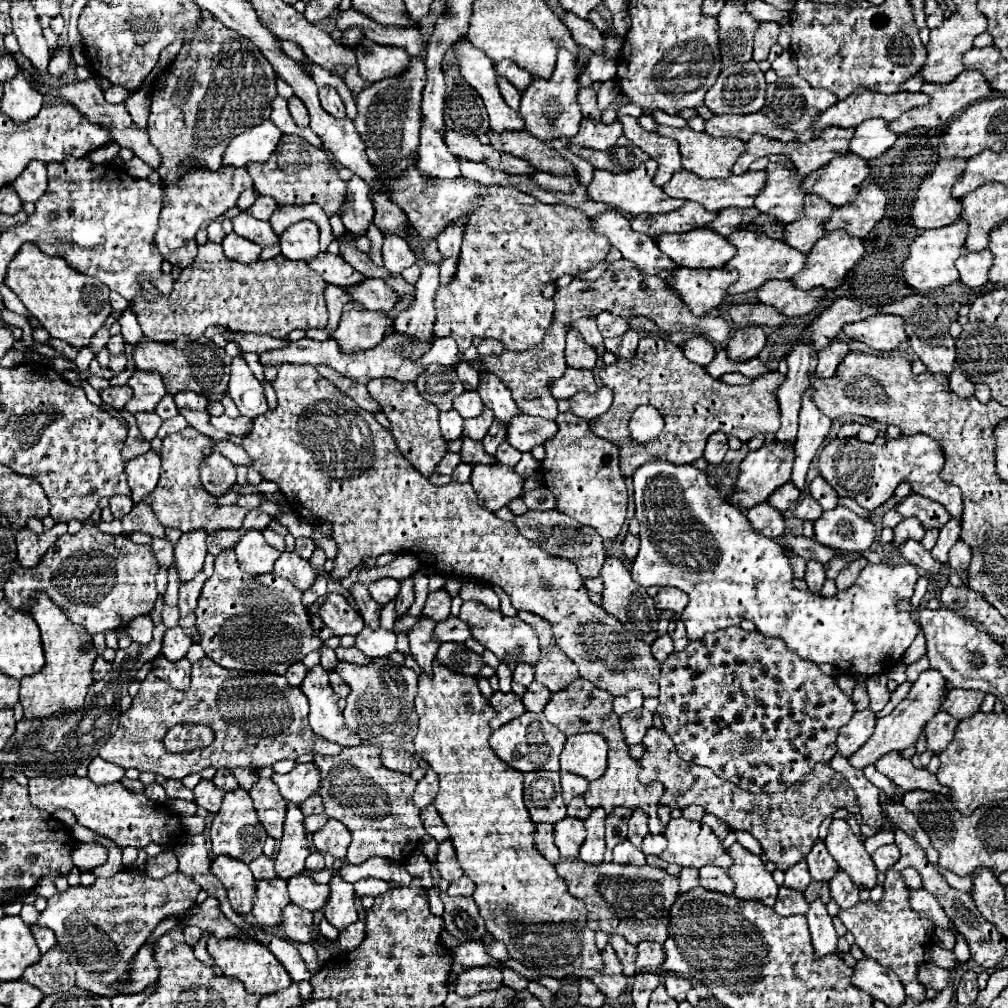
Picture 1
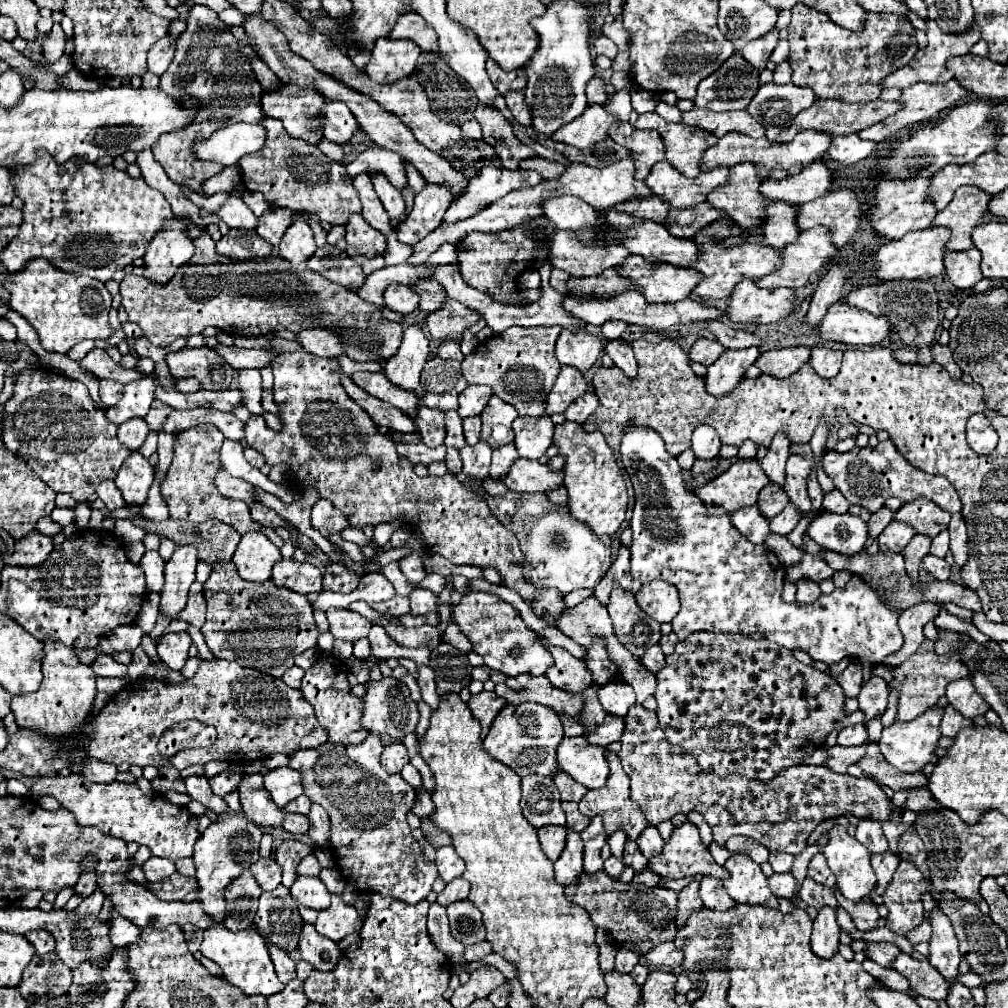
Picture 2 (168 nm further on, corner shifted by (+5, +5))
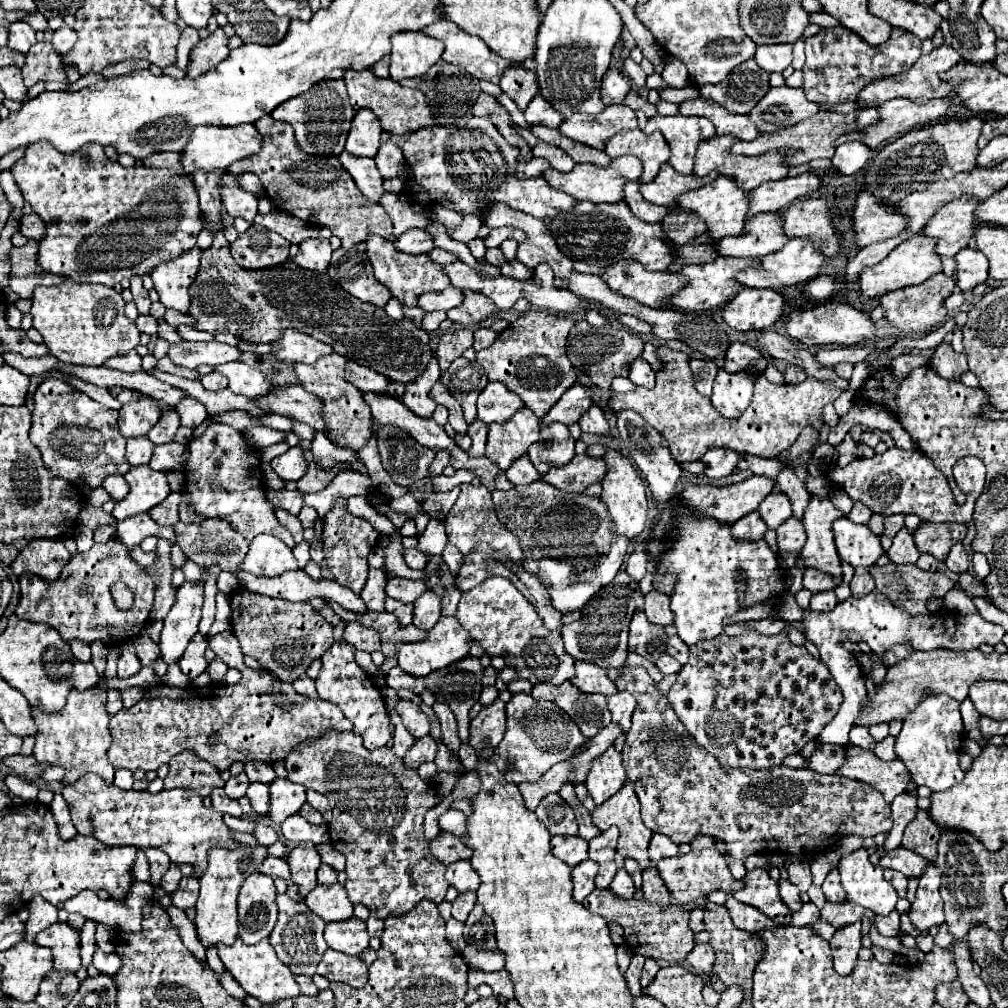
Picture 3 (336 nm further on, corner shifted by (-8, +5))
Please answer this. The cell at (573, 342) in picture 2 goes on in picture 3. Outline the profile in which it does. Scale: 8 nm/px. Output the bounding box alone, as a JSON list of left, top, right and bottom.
[568,319,644,389]

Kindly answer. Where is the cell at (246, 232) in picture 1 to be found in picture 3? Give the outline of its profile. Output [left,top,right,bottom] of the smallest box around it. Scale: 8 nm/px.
[222,175,258,223]

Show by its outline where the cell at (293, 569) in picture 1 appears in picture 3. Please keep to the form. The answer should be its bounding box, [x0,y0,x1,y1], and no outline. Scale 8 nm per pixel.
[238,569,366,613]

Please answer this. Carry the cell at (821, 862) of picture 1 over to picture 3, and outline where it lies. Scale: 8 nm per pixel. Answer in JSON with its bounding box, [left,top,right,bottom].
[822,867,846,903]

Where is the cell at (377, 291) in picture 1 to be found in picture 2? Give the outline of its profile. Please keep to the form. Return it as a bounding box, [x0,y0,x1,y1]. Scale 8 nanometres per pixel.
[383,283,419,315]

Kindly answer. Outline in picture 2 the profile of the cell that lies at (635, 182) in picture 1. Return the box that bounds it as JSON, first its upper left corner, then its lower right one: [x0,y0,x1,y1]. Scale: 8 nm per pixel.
[535,159,651,209]

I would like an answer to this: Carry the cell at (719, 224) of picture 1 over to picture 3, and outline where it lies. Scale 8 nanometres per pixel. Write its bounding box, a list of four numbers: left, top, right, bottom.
[662,211,706,245]

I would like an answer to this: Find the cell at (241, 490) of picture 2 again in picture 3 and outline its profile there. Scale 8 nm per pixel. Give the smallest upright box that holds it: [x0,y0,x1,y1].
[264,487,302,515]

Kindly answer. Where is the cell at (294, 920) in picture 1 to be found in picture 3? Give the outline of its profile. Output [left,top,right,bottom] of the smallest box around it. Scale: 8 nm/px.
[318,949,368,987]

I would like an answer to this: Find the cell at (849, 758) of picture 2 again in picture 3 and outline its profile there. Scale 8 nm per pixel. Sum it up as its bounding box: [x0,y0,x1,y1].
[810,745,846,773]

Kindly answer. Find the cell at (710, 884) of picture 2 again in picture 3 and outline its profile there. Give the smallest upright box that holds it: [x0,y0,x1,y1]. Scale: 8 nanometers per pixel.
[726,893,772,933]

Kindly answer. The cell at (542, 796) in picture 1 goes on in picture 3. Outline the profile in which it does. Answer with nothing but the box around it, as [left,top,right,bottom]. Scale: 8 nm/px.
[536,793,578,835]

